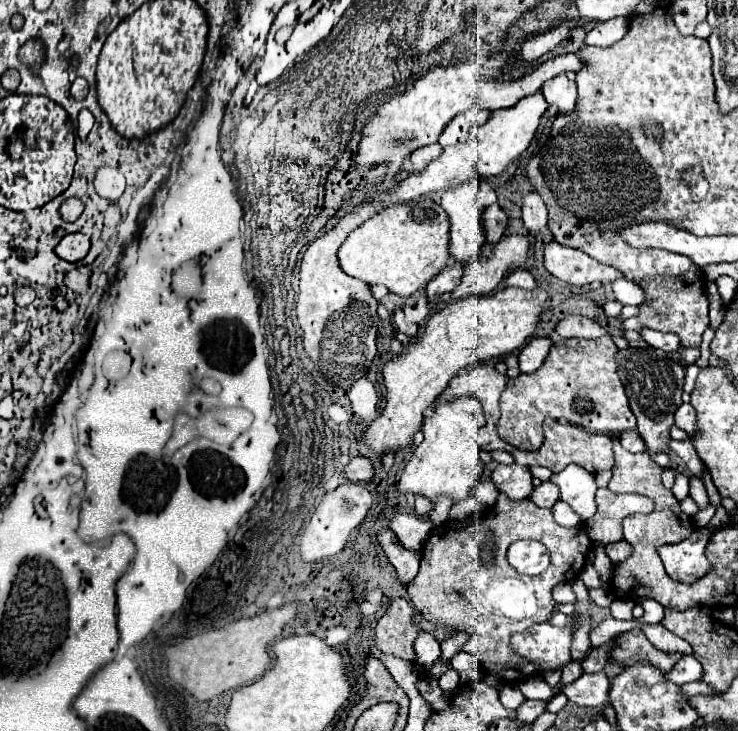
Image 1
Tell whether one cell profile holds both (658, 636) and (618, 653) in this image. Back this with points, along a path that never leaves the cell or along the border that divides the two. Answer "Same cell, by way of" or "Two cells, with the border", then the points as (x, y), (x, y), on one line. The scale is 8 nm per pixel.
Two cells, with the border (641, 628), (647, 635), (649, 642), (661, 650), (661, 652), (669, 654), (678, 652), (684, 655)

